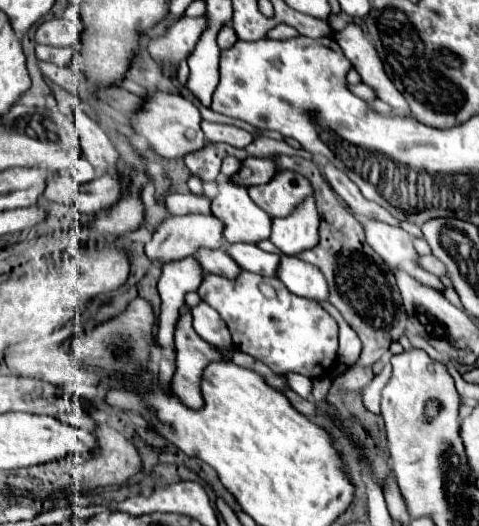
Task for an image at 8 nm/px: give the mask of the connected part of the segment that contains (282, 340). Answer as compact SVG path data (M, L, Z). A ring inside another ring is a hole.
M241 271L237 279L225 279L205 274L197 290L201 300L215 307L225 321L235 349L263 361L275 373L301 373L309 379L329 375L331 365L337 363L337 321L315 301L295 297L273 277L259 277ZM267 287L267 295L261 291Z

